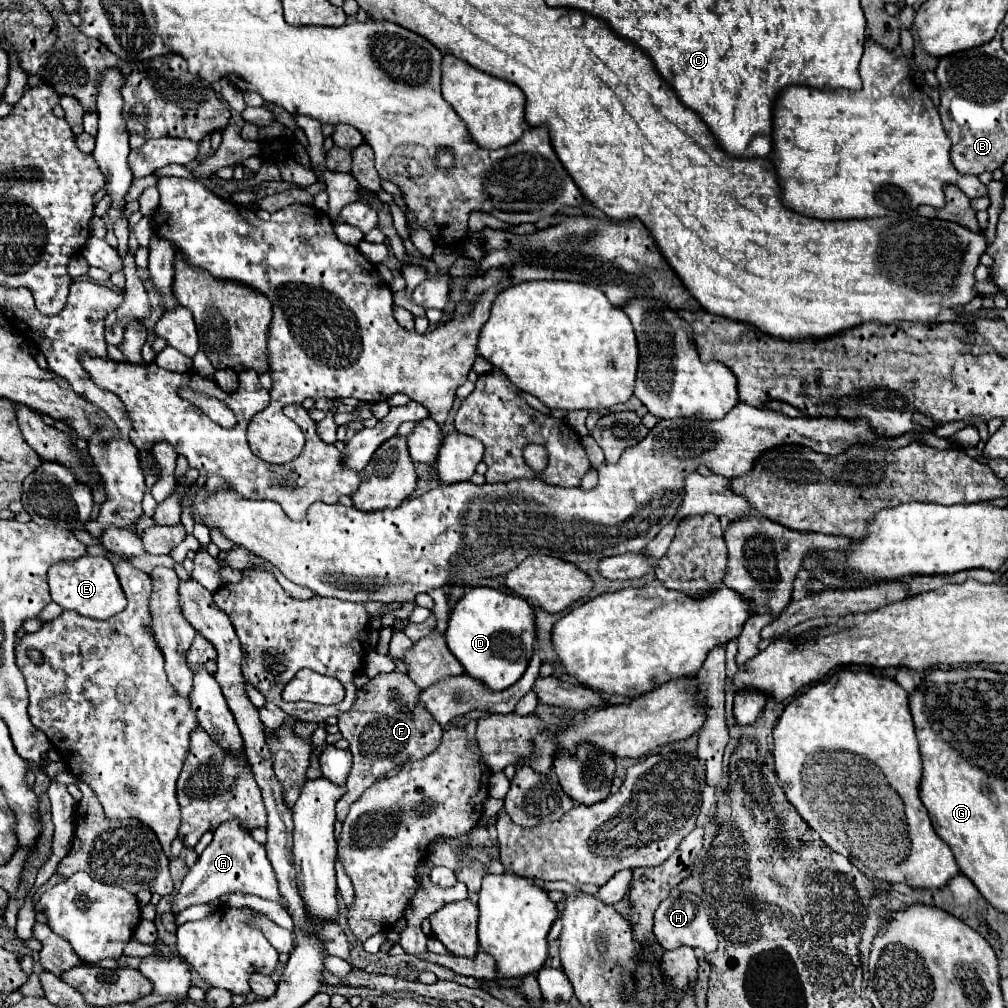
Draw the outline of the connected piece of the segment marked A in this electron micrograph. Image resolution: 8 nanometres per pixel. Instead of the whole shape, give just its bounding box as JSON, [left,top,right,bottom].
[173,820,287,912]

